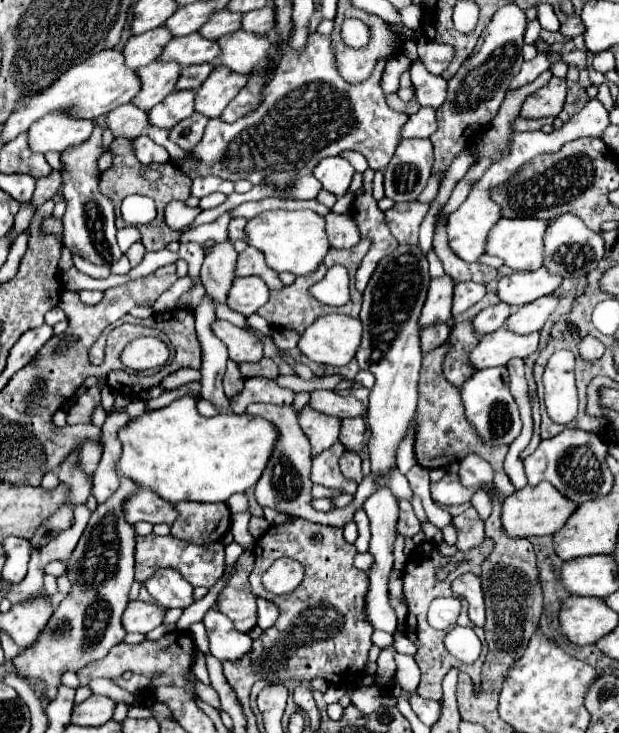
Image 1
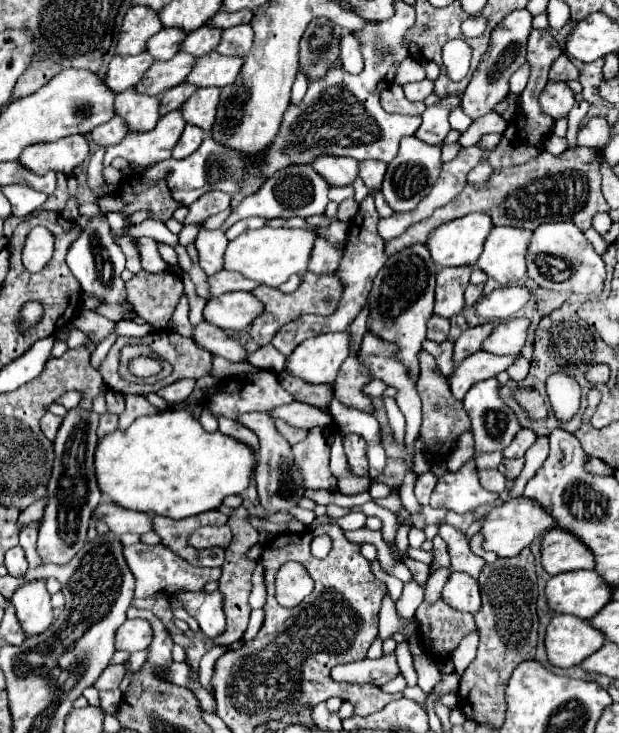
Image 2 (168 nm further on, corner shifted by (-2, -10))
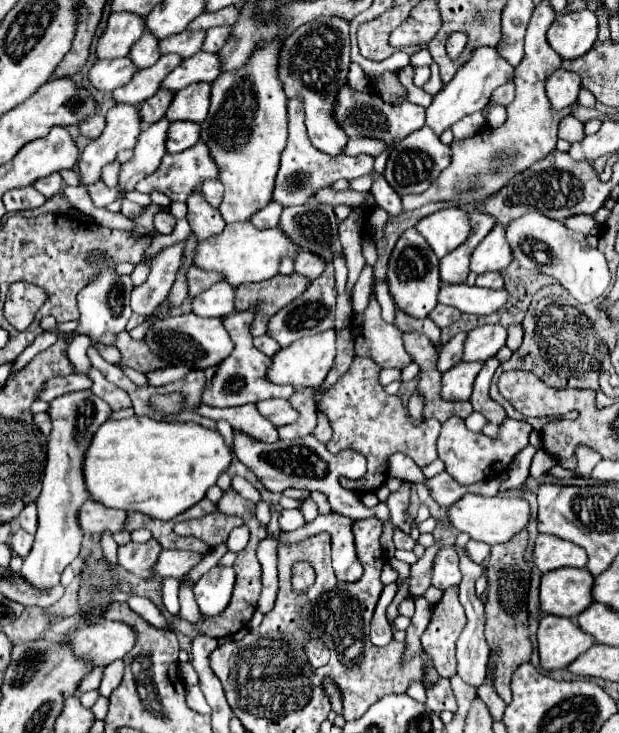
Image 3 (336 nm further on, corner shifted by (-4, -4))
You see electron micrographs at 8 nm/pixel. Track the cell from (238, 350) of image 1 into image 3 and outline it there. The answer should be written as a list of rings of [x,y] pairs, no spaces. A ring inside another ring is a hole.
[[[182,314],[178,318],[164,318],[158,320],[144,336],[150,350],[156,352],[162,360],[166,360],[172,366],[188,366],[192,370],[200,368],[206,370],[210,366],[216,366],[222,362],[230,352],[234,350],[234,344],[218,318],[202,318],[196,314]]]

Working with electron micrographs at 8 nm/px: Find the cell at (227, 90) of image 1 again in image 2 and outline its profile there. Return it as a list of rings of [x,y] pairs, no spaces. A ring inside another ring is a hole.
[[[198,88],[180,108],[184,120],[188,124],[194,124],[202,128],[204,132],[210,132],[214,116],[216,116],[216,106],[218,106],[218,88]]]

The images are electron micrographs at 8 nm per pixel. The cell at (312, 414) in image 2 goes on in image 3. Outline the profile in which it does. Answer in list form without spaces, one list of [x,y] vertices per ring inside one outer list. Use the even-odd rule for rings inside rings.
[[[282,398],[262,400],[256,406],[258,406],[258,410],[260,410],[262,416],[266,416],[268,420],[272,420],[274,426],[292,424],[292,422],[298,420],[298,410],[294,410],[288,400],[282,400]]]

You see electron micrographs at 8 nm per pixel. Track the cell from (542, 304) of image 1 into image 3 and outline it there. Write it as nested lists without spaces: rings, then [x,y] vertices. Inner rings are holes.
[[[488,324],[474,328],[468,332],[466,344],[464,344],[464,356],[462,360],[488,360],[490,356],[496,356],[496,352],[506,346],[506,328],[500,324]]]

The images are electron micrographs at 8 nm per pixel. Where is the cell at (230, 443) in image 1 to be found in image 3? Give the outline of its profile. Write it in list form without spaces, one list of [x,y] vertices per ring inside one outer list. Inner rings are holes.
[[[132,416],[132,418],[126,418],[126,420],[106,420],[98,432],[94,434],[92,442],[90,442],[90,448],[86,452],[86,464],[84,464],[84,476],[86,476],[86,488],[90,492],[90,496],[110,508],[122,508],[126,512],[144,512],[148,514],[150,518],[158,518],[158,520],[172,520],[174,516],[182,514],[184,510],[192,508],[194,504],[198,504],[200,500],[206,498],[206,492],[208,488],[212,488],[216,484],[216,480],[220,478],[220,474],[228,472],[232,464],[232,448],[224,442],[222,434],[218,430],[208,430],[196,422],[158,422],[158,420],[152,420],[148,416]]]

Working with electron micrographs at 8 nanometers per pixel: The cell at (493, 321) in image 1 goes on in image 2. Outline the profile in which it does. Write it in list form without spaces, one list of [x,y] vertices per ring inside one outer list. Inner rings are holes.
[[[486,322],[486,324],[480,324],[480,326],[474,326],[474,328],[468,328],[460,334],[460,338],[454,342],[454,362],[462,362],[464,358],[468,358],[470,354],[474,354],[476,350],[480,350],[480,344],[482,340],[492,332],[492,324]]]

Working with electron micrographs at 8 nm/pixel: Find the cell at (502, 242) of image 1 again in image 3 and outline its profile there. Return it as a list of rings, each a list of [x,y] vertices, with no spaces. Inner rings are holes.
[[[496,224],[490,234],[474,250],[470,270],[476,274],[484,272],[502,272],[512,262],[512,248],[506,240],[506,228]]]

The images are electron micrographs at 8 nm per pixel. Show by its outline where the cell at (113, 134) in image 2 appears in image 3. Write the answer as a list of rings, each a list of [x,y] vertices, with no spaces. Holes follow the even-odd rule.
[[[96,114],[96,116],[92,116],[90,120],[86,120],[86,124],[80,126],[80,132],[82,132],[86,138],[94,140],[94,138],[98,138],[98,136],[102,134],[104,128],[106,128],[106,120],[104,120],[100,114]]]

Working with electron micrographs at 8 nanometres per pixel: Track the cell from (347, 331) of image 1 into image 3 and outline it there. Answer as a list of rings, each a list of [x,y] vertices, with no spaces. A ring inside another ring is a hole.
[[[326,330],[320,334],[314,334],[310,338],[296,340],[288,348],[282,348],[274,358],[272,358],[272,370],[270,370],[270,380],[276,384],[292,384],[294,388],[314,388],[324,382],[328,376],[330,368],[334,366],[336,358],[336,332]]]

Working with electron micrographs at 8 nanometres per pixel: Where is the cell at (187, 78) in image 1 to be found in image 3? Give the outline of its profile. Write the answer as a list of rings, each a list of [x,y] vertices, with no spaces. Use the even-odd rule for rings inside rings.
[[[164,88],[158,90],[150,100],[146,100],[146,102],[140,104],[142,120],[144,120],[146,124],[154,124],[154,122],[158,122],[160,118],[164,118],[164,114],[166,114],[172,98],[174,98],[174,92],[172,92],[172,90],[164,90]]]

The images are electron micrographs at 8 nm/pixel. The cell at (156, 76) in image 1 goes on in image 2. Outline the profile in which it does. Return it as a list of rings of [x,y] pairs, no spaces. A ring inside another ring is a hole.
[[[134,88],[114,98],[114,114],[124,120],[130,134],[152,130],[160,118],[158,106],[160,100],[156,96],[138,94]]]

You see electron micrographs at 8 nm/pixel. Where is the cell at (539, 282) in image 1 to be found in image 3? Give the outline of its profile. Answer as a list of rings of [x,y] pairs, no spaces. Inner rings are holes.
[[[442,284],[438,302],[446,306],[454,306],[460,312],[486,316],[498,312],[506,302],[510,294],[508,290],[490,290],[480,286],[468,286],[468,284]]]

